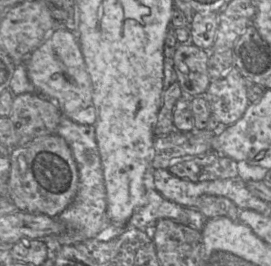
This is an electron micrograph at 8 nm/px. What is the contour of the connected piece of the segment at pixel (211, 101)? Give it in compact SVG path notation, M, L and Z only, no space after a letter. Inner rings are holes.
M232 66L220 78L211 80L203 97L214 122L229 126L241 119L250 104L247 93L247 80L236 66Z

